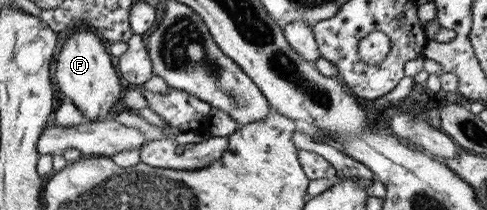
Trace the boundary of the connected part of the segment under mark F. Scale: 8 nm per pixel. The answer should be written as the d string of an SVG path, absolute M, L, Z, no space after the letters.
M75 28L63 41L57 63L55 63L55 83L59 91L81 111L87 123L101 123L111 115L111 107L119 99L119 77L114 58L107 53L107 47L99 36L85 28Z

